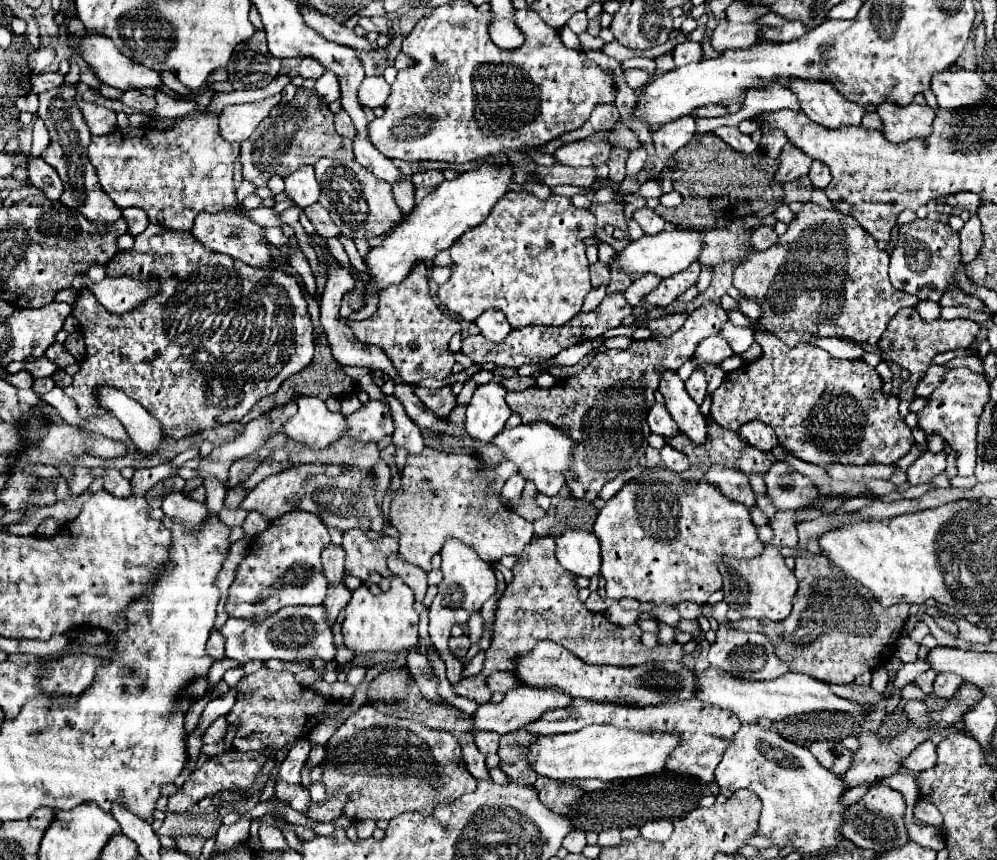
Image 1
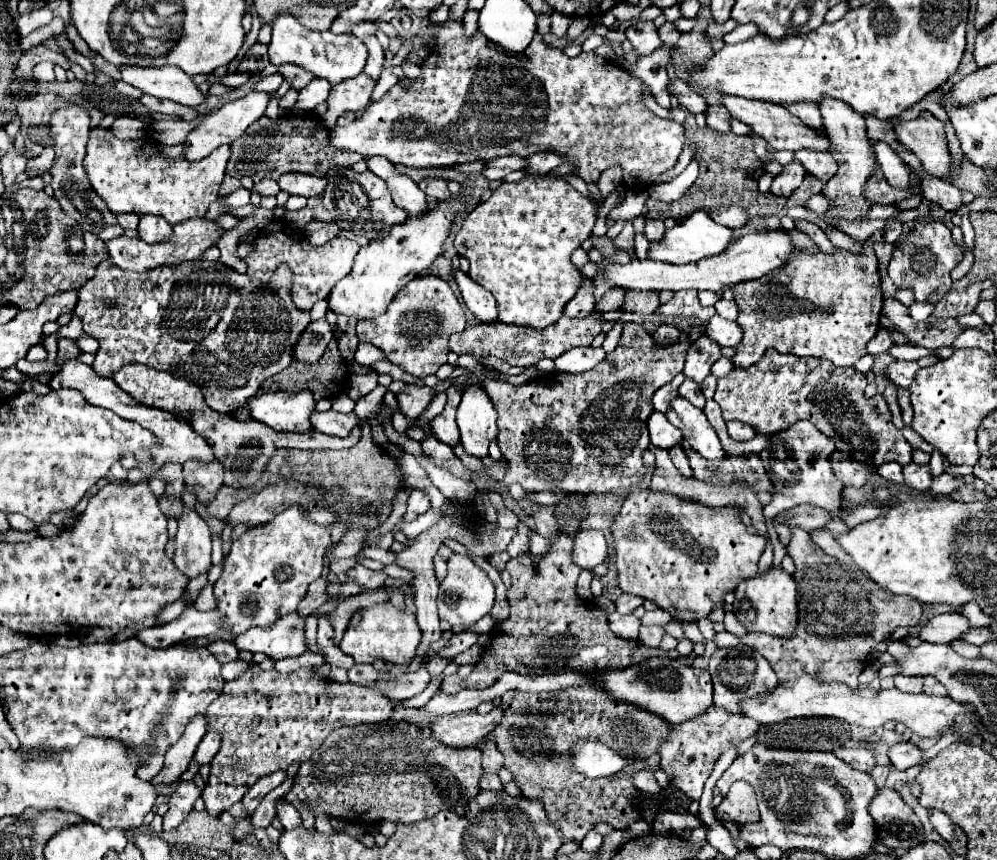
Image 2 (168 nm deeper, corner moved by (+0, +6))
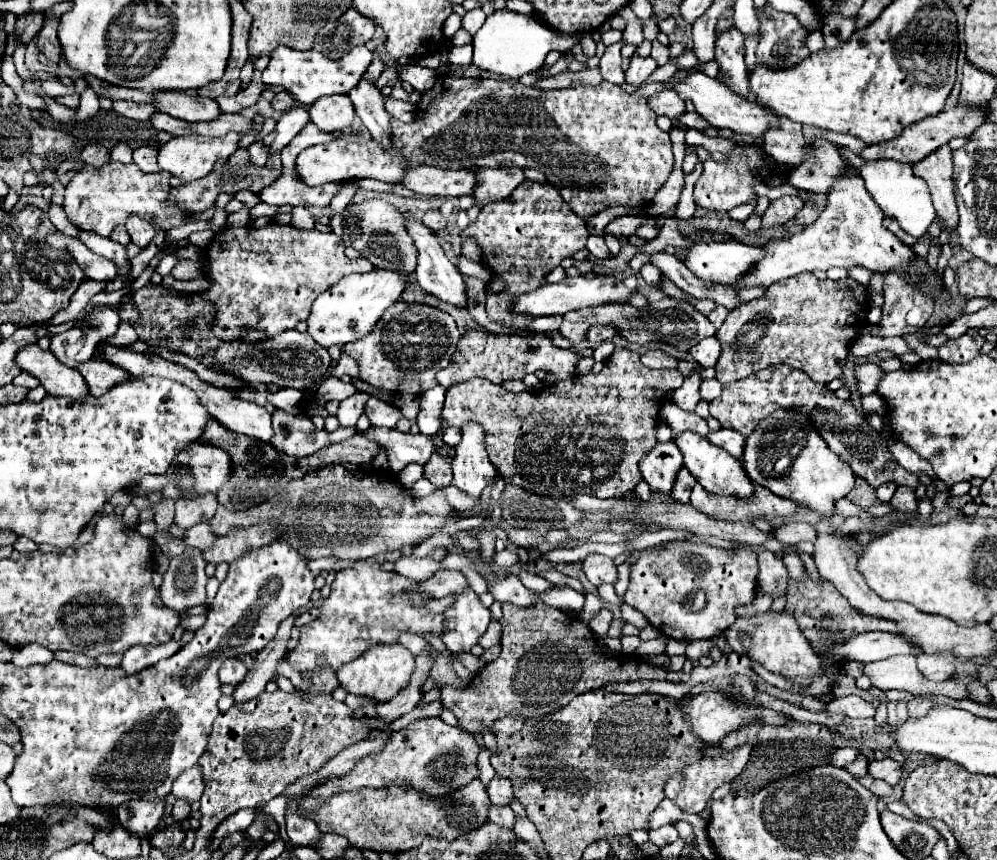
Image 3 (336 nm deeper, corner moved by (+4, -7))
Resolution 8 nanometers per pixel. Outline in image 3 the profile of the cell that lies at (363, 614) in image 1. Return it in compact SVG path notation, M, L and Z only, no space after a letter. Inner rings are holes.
M393 644L393 646L369 648L365 654L361 654L361 658L341 666L341 670L337 670L337 678L345 692L351 692L355 696L369 696L373 698L373 702L381 704L389 702L393 696L397 696L401 690L409 686L413 670L415 670L415 660L411 652L401 644Z

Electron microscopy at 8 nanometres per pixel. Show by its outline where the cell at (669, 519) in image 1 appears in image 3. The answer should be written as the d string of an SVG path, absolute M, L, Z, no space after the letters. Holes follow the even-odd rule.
M667 542L661 552L641 554L637 564L631 566L631 584L623 600L643 612L653 628L661 630L665 636L693 642L711 640L725 632L735 622L735 608L751 604L757 590L757 558L753 552L735 550L733 554L723 548L693 542Z

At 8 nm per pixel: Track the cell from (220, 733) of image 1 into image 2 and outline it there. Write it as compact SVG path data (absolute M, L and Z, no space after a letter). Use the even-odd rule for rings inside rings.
M207 731L203 741L199 743L197 747L197 753L195 753L195 761L199 765L205 765L205 763L211 763L211 759L215 757L215 753L219 751L221 747L221 733L219 731Z

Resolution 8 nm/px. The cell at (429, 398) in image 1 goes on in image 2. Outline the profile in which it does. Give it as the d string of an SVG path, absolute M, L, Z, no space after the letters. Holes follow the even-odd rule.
M405 385L401 393L397 393L397 401L407 417L419 417L431 403L435 393L429 387L417 387L417 385Z

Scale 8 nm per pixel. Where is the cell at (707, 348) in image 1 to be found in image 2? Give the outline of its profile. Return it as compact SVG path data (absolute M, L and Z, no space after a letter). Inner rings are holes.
M701 335L691 347L689 347L689 353L687 353L687 363L685 363L685 377L691 377L693 381L701 383L709 371L711 371L711 365L721 357L721 347L711 341L709 337Z

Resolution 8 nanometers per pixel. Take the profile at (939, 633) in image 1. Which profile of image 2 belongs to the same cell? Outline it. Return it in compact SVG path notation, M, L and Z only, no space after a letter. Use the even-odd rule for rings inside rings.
M955 639L955 641L951 641L949 645L951 645L959 655L963 655L963 657L979 657L979 655L981 655L981 653L979 653L979 647L969 645L969 643L963 643L961 639L959 639L959 641Z

